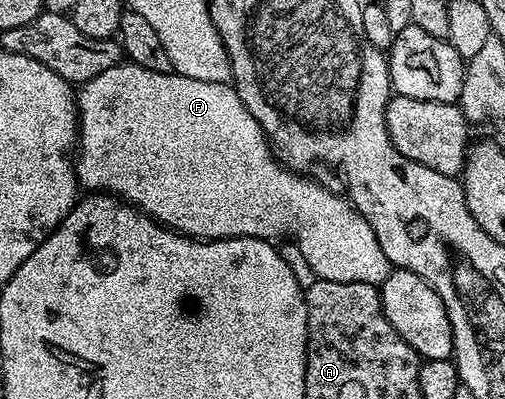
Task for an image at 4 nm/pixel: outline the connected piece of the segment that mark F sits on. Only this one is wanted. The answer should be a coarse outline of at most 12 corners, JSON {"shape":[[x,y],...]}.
{"shape":[[232,83],[80,85],[77,183],[198,240],[286,236],[318,280],[391,271],[284,167]]}

